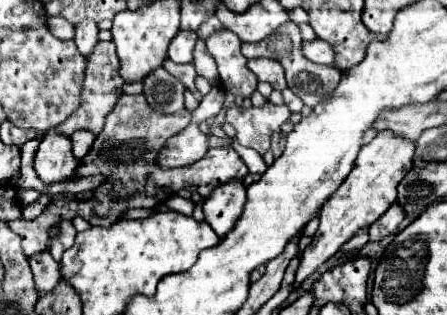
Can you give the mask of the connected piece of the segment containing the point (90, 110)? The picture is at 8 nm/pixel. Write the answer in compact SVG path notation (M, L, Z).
M106 41L106 43L98 43L94 47L94 51L86 57L86 79L84 79L84 87L82 87L82 93L80 93L80 107L60 125L54 127L54 131L62 133L62 135L72 135L74 131L80 131L80 129L86 129L86 131L92 131L94 135L98 135L104 127L104 119L106 115L114 109L118 97L122 95L122 85L126 83L122 77L120 77L120 61L116 57L116 47L112 41Z

